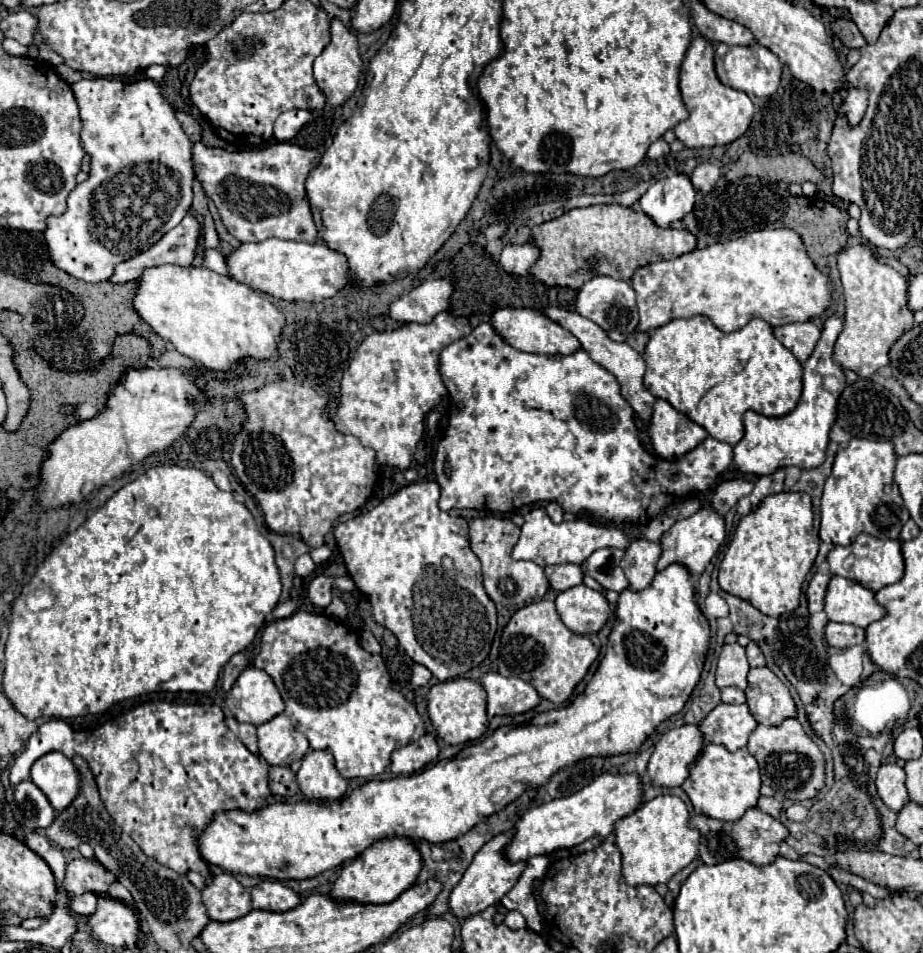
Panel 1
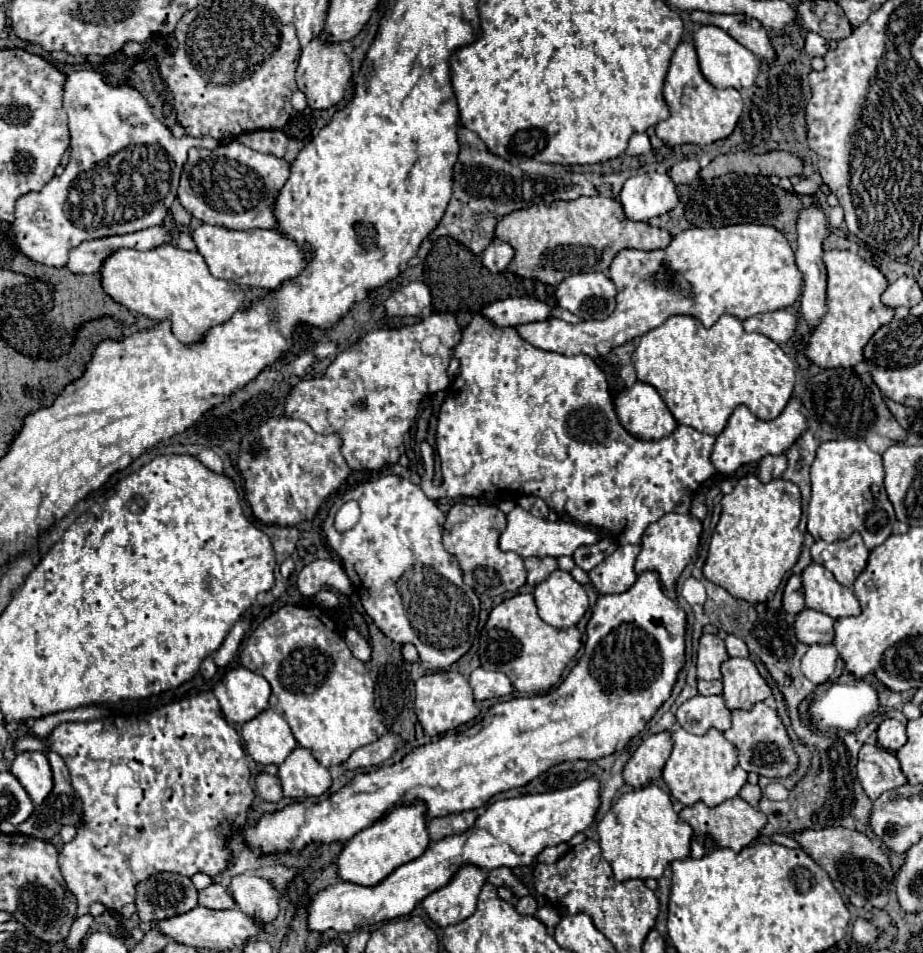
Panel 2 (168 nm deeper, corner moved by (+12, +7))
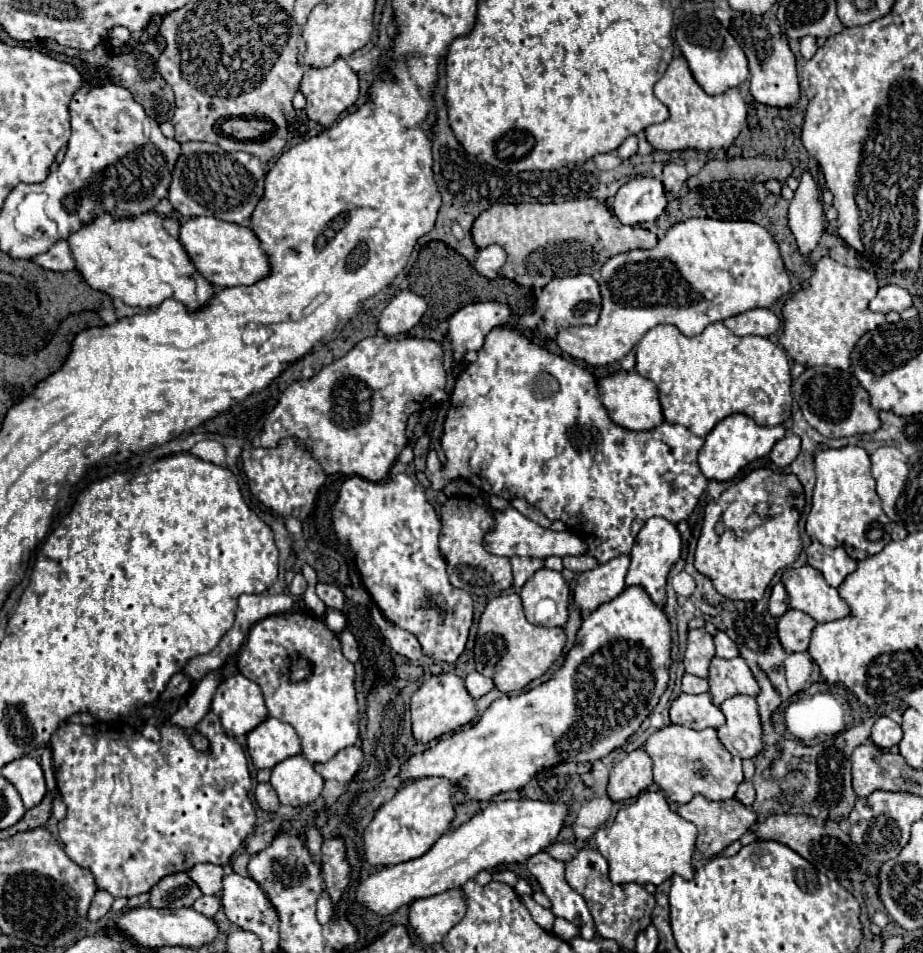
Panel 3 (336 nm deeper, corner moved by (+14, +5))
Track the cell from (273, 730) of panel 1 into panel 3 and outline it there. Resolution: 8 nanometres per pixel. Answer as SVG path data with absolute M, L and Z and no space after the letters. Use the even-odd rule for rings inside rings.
M268 718L248 734L248 752L256 768L274 768L278 762L300 754L302 748L290 724Z

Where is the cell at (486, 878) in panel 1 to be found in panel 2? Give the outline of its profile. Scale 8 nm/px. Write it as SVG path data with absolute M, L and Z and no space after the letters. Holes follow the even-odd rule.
M464 864L444 888L426 896L422 906L428 916L442 928L458 924L476 910L478 892L482 890L486 880L488 870L474 864Z

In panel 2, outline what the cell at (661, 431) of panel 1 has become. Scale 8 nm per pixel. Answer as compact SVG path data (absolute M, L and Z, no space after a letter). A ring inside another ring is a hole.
M636 382L614 404L622 426L640 440L660 440L678 428L676 418L650 384Z

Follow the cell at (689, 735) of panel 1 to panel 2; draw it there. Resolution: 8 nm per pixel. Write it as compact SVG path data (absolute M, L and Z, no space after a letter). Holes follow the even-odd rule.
M668 730L648 736L624 766L624 780L632 788L642 788L662 776L672 752L672 734Z

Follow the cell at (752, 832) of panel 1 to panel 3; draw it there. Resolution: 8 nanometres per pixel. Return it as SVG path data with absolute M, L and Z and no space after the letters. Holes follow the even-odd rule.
M694 796L688 804L678 806L678 814L684 820L690 820L692 824L696 824L698 828L694 860L710 860L712 856L720 854L728 844L744 836L750 830L750 826L756 822L756 814L748 810L744 804L740 804L736 798L724 800L724 802L710 802L704 796Z

